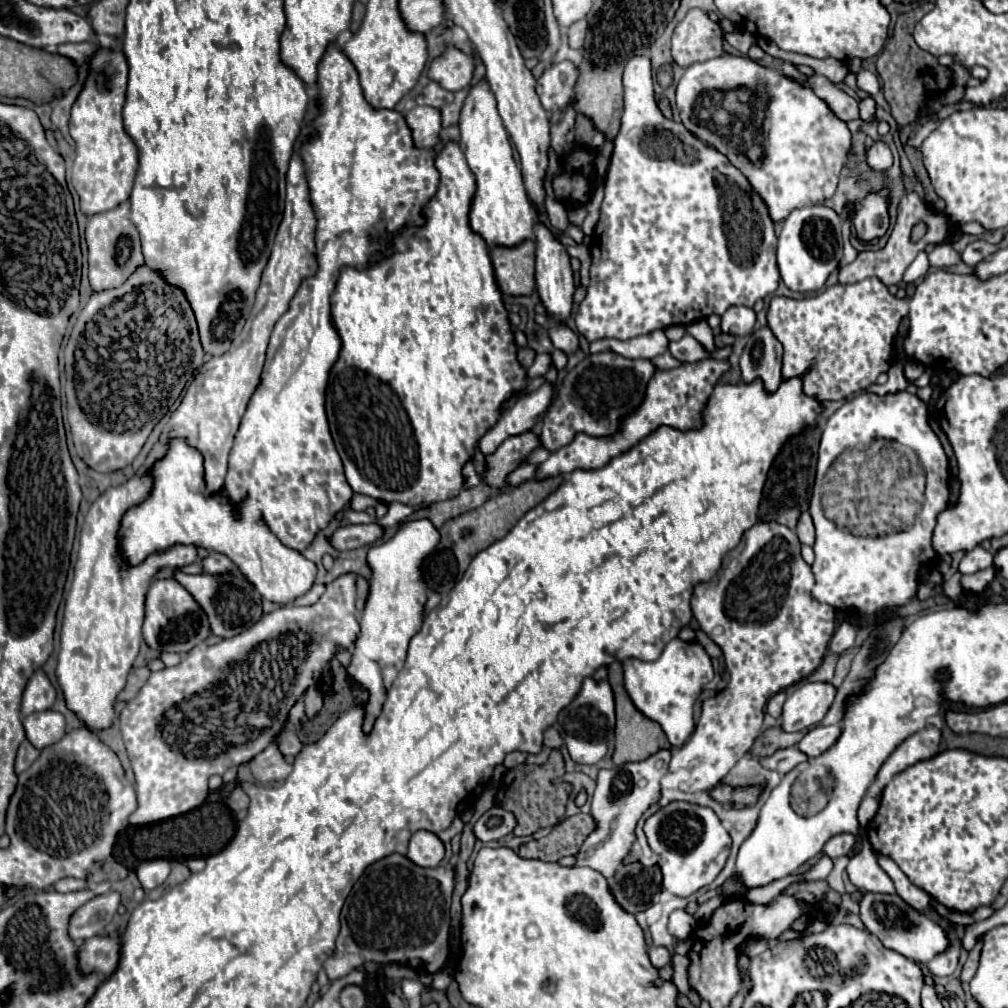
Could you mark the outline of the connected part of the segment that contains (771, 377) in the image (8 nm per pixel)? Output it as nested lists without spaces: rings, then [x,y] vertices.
[[[769,326],[751,332],[743,348],[743,354],[739,358],[743,382],[761,378],[765,390],[775,392],[777,386],[781,384],[781,356],[783,356],[783,346],[781,342],[777,342]]]

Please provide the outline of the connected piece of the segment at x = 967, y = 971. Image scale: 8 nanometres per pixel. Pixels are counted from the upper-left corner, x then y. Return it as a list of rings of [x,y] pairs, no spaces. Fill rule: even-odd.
[[[977,940],[975,948],[969,952],[969,958],[967,958],[967,962],[965,962],[963,970],[961,970],[961,980],[963,982],[969,982],[973,978],[977,966],[979,966],[979,954],[981,954],[981,940]]]

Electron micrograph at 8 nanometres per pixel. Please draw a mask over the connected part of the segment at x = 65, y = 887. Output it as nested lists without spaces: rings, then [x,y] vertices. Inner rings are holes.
[[[61,878],[59,882],[55,882],[57,892],[75,892],[75,890],[83,890],[87,886],[89,886],[89,882],[79,880],[79,878]]]

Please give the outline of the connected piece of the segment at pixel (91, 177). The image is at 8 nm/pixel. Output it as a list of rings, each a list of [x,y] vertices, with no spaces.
[[[99,48],[91,60],[91,72],[81,90],[77,102],[71,108],[69,130],[75,140],[75,162],[71,170],[71,182],[81,200],[81,212],[85,216],[113,210],[125,202],[133,188],[137,172],[137,146],[123,130],[121,110],[125,104],[127,88],[127,60],[121,52]]]

